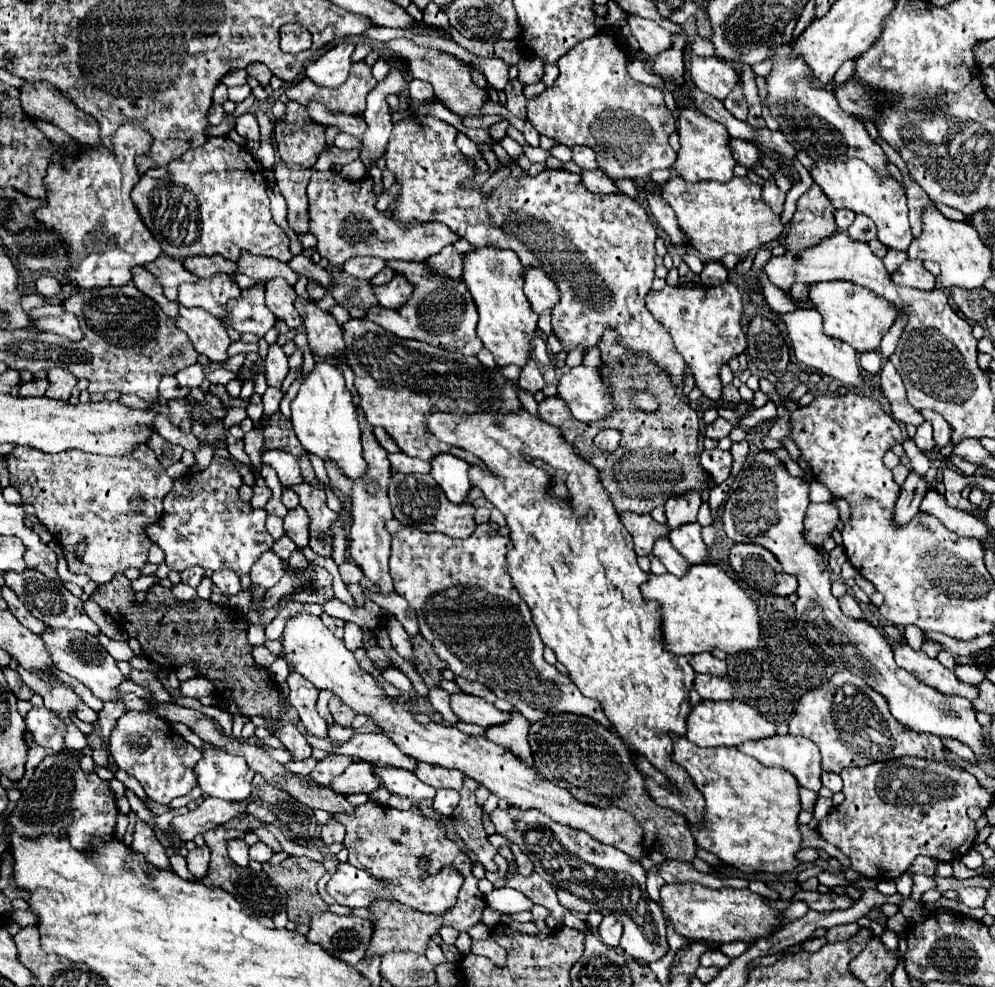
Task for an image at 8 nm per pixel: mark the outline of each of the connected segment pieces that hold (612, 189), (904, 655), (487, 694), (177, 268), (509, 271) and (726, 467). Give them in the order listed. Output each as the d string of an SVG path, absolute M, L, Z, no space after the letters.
M587 170L581 174L583 184L595 192L595 194L619 194L621 190L615 186L615 182L601 170Z
M895 646L895 662L899 662L901 668L911 672L915 678L927 682L929 686L935 686L941 694L949 696L963 696L967 700L977 698L979 690L973 684L961 682L953 670L947 670L937 660L929 658L925 652L915 652L909 646Z
M455 678L455 682L459 684L459 688L461 688L465 694L481 696L481 698L485 698L487 702L495 702L495 700L497 700L495 694L493 694L489 688L485 688L483 684L479 684L479 682L469 682L469 680L463 680L463 678Z
M161 254L155 262L151 262L151 266L145 266L145 268L159 278L163 292L169 300L177 300L177 292L183 282L197 282L199 280L195 274L185 270L181 260L167 258L165 254Z
M477 248L475 252L465 254L463 280L479 312L477 334L483 346L495 356L497 366L525 366L531 360L539 316L531 310L531 304L525 298L523 264L519 262L517 254L511 254L511 250Z
M719 448L713 450L703 450L699 454L699 462L703 466L703 470L711 476L711 488L725 482L727 476L731 474L731 452L723 452Z

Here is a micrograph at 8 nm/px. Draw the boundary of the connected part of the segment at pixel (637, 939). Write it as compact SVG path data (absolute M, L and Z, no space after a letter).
M497 808L491 814L491 822L495 824L497 834L517 844L529 856L535 872L553 884L553 890L565 908L577 912L597 910L603 916L613 914L619 918L627 930L621 948L629 958L645 960L651 964L669 952L665 918L657 902L653 902L645 890L645 870L641 864L631 862L619 848L601 844L583 830L551 822L551 818L543 818L543 814L537 810Z

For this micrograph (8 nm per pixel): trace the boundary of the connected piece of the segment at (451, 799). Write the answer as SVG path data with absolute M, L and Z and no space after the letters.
M439 790L433 800L433 808L443 816L451 816L457 804L459 804L459 794L455 794L455 790Z

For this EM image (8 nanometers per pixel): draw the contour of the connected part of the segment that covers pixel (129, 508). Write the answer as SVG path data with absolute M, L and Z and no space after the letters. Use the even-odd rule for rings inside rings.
M139 446L139 450L135 450L135 454L127 454L127 456L119 456L119 458L111 458L111 456L93 456L93 454L83 454L79 450L65 450L63 454L45 454L41 450L35 450L35 448L15 448L9 456L7 456L7 464L9 464L9 470L11 470L11 486L15 486L21 496L23 496L23 504L31 504L35 508L35 514L39 518L39 522L53 534L55 542L61 544L63 552L65 552L65 560L69 564L69 570L73 574L85 574L93 580L97 585L106 584L111 581L115 572L123 572L127 568L143 568L147 564L147 552L151 548L151 542L147 542L147 536L143 534L143 526L147 526L147 522L153 522L155 518L161 516L163 512L163 498L165 494L171 490L173 486L173 480L167 476L165 468L159 464L159 460L155 458L153 450L149 446ZM81 540L87 540L87 550L83 554L81 560L77 560L75 556L75 546L81 542Z

